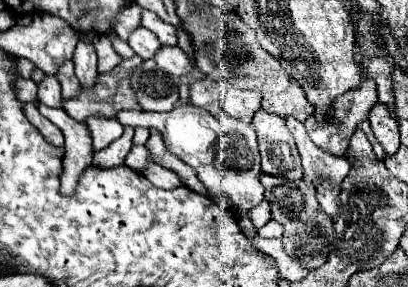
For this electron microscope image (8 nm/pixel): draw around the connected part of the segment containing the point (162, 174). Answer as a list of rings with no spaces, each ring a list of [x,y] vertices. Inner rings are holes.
[[[150,163],[148,167],[144,167],[142,175],[156,187],[160,189],[172,189],[172,187],[178,187],[182,181],[178,179],[178,175],[174,175],[170,169],[164,169],[156,163]]]

